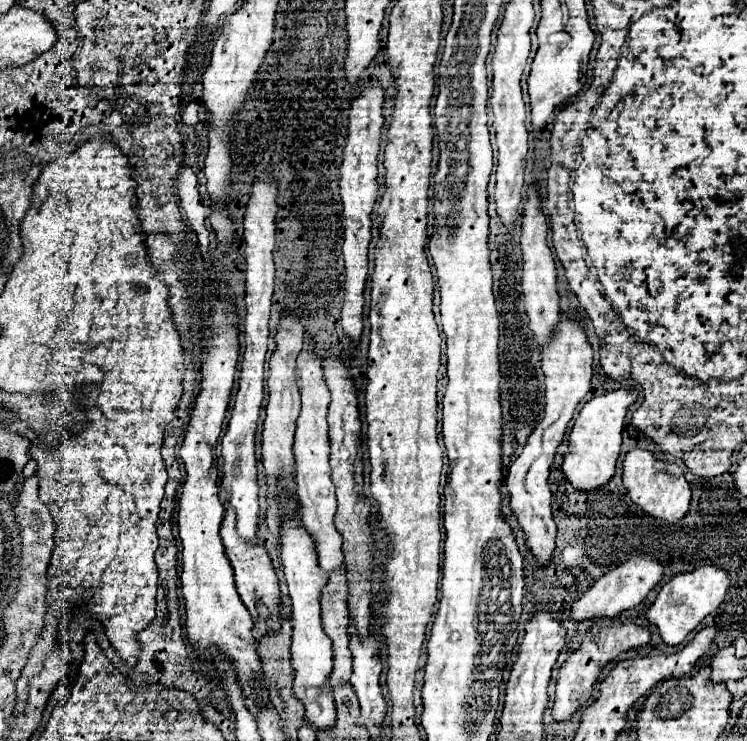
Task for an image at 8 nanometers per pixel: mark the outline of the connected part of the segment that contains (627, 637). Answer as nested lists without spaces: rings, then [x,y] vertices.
[[[620,623],[620,625],[610,625],[606,627],[606,631],[600,631],[600,625],[592,627],[580,647],[576,651],[570,651],[566,655],[566,661],[560,667],[560,675],[556,681],[556,699],[554,699],[554,721],[566,721],[570,719],[570,715],[574,711],[578,711],[580,707],[588,705],[588,699],[592,697],[592,685],[598,679],[598,671],[612,659],[616,659],[616,655],[620,655],[622,651],[628,649],[638,649],[642,645],[646,645],[650,639],[650,631],[648,627],[642,625],[634,625],[634,623]]]

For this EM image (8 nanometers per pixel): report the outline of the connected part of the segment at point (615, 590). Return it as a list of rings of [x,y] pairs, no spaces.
[[[636,555],[628,559],[626,563],[618,565],[614,571],[600,577],[574,605],[572,605],[572,619],[582,621],[590,617],[614,617],[620,615],[626,609],[636,607],[662,579],[664,575],[664,563],[660,563],[656,557],[650,555]]]

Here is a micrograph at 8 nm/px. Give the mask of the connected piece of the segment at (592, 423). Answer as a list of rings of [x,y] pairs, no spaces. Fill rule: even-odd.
[[[624,385],[612,393],[590,399],[578,413],[578,419],[568,437],[568,451],[564,453],[564,465],[562,465],[564,475],[576,489],[590,491],[612,479],[616,471],[616,459],[620,455],[624,417],[628,407],[636,401],[636,397],[638,393],[632,387]]]

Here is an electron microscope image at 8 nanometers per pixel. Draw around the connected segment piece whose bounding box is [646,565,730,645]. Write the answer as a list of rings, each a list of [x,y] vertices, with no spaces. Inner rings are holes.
[[[702,565],[694,571],[680,573],[660,589],[660,593],[658,593],[654,605],[648,609],[646,617],[658,627],[664,643],[678,645],[684,641],[684,637],[690,631],[694,631],[698,627],[698,623],[706,615],[710,615],[724,601],[728,587],[730,587],[728,571],[724,571],[716,565]]]

